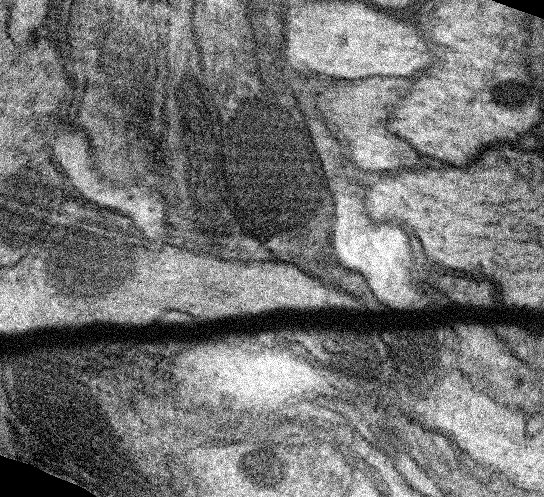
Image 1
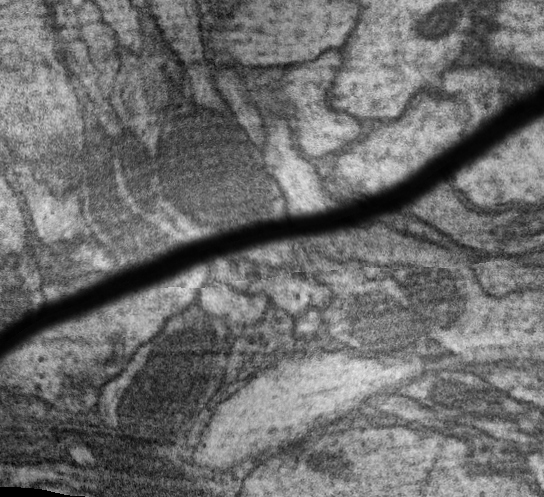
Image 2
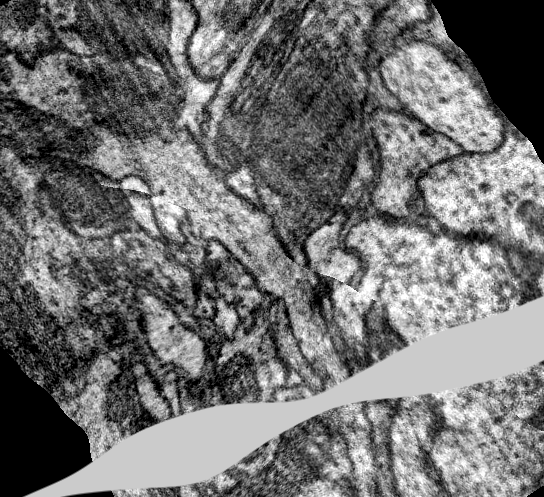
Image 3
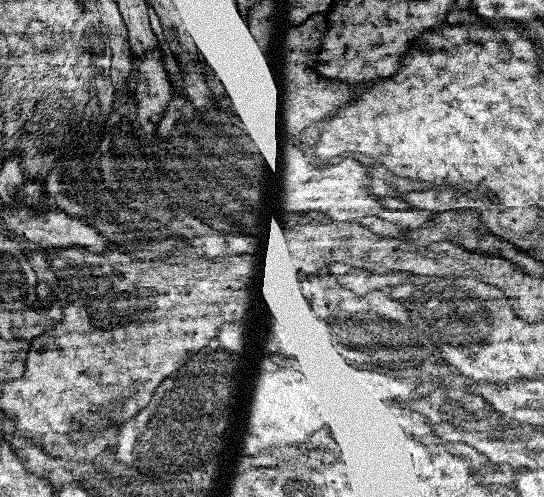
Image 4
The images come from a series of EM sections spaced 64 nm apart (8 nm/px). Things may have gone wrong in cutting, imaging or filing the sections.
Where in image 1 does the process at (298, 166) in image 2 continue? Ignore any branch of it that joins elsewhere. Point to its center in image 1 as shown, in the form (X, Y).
(385, 259)

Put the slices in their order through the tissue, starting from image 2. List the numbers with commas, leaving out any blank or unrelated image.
2, 4, 1, 3

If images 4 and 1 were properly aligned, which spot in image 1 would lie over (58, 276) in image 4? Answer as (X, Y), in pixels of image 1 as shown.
(82, 227)

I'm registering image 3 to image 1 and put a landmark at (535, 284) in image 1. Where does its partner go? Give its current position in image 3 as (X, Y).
(470, 462)

